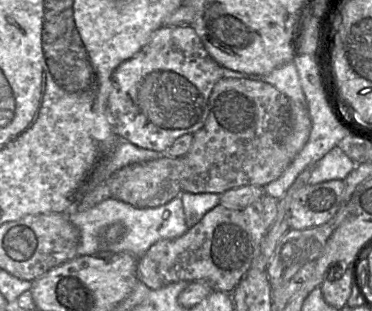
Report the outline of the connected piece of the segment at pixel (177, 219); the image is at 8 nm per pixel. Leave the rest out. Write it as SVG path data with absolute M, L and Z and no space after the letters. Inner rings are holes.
M180 196L155 208L136 208L120 200L109 198L85 211L76 211L73 207L67 213L70 222L80 232L77 256L94 256L99 252L107 251L113 254L128 253L139 260L157 241L178 238L188 230ZM115 223L121 223L125 233L118 242L106 243L103 239L103 230Z

